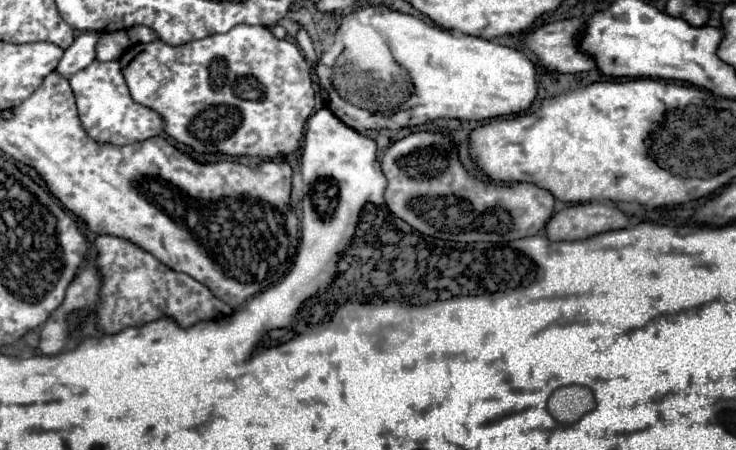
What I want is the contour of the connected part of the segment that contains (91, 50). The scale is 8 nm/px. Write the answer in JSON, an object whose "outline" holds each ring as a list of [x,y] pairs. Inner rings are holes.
{"outline":[[[82,33],[74,39],[74,43],[64,51],[64,57],[60,59],[56,71],[64,77],[74,75],[76,71],[88,67],[96,59],[96,43],[98,33]]]}

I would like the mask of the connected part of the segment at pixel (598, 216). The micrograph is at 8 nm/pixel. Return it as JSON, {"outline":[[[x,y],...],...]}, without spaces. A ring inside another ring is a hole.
{"outline":[[[582,203],[566,207],[546,223],[546,237],[550,241],[578,241],[598,233],[624,229],[628,217],[620,209],[612,209],[604,203]]]}

